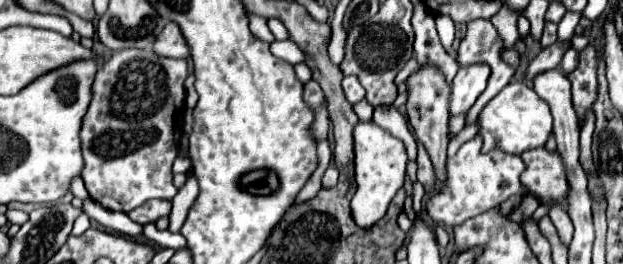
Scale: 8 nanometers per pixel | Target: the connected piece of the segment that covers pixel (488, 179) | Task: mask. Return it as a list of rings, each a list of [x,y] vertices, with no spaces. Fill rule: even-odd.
[[[477,134],[469,142],[461,144],[457,154],[447,160],[447,188],[439,190],[437,194],[431,194],[427,202],[427,214],[433,220],[443,222],[447,226],[455,226],[465,222],[467,218],[473,218],[499,206],[513,194],[523,194],[521,172],[525,172],[525,164],[521,156],[505,154],[497,148],[487,154],[481,154],[481,146],[483,138]]]

